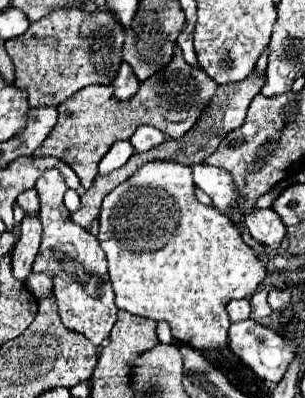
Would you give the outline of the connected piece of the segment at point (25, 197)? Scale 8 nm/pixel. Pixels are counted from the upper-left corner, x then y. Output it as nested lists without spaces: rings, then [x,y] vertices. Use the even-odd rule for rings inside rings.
[[[31,188],[31,190],[25,190],[19,198],[17,198],[17,204],[25,210],[27,216],[33,216],[39,212],[39,198],[37,198],[37,192]]]

